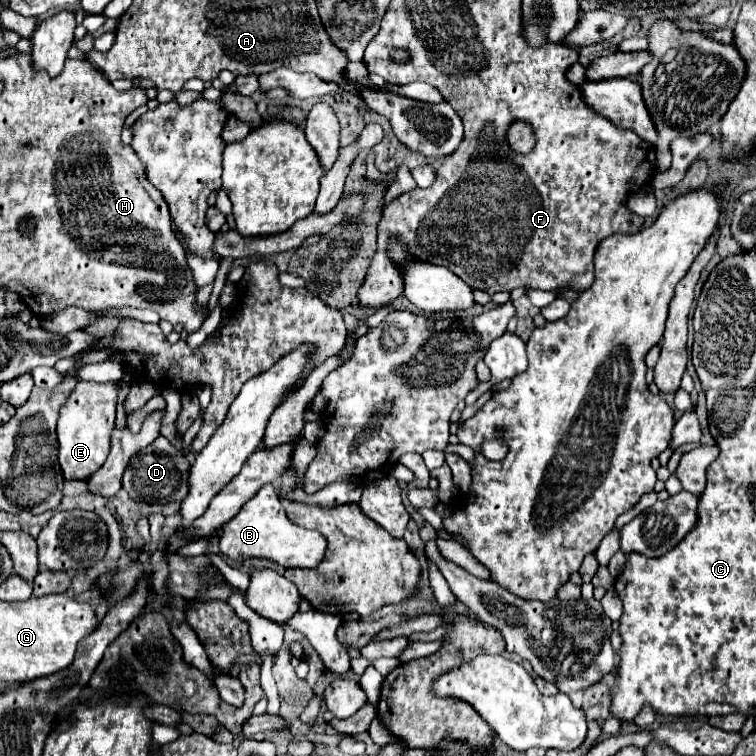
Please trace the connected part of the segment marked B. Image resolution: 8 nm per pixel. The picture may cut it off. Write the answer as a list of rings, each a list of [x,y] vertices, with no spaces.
[[[270,483],[262,485],[258,495],[246,501],[244,507],[238,511],[238,515],[230,519],[230,523],[226,523],[220,533],[220,555],[226,555],[238,563],[242,563],[244,559],[262,557],[286,569],[288,567],[316,567],[322,561],[324,549],[326,549],[326,539],[320,533],[308,531],[288,521],[282,501],[276,495],[274,485]]]

